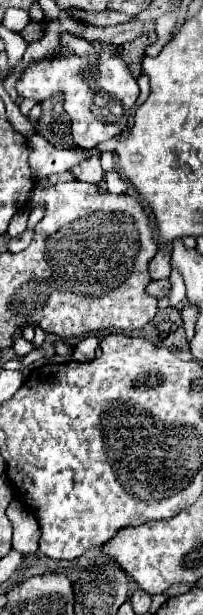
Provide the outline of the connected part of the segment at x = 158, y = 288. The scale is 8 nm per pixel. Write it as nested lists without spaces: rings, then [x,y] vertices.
[[[169,278],[149,282],[149,286],[147,286],[147,294],[149,294],[149,296],[153,296],[153,298],[163,298],[163,296],[167,296],[167,294],[169,294],[169,290],[171,290]]]

